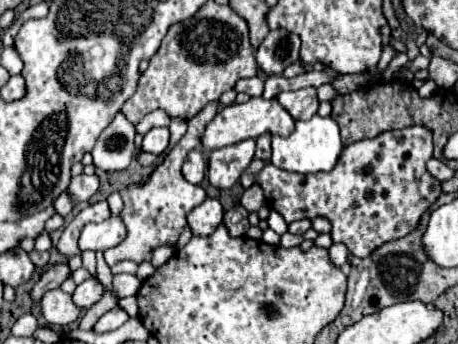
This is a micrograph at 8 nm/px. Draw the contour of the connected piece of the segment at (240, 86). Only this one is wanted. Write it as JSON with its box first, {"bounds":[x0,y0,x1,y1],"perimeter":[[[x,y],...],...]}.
{"bounds":[235,76,263,96],"perimeter":[[[257,76],[251,78],[251,80],[239,80],[235,84],[235,90],[237,92],[245,92],[249,96],[261,96],[263,94],[263,80],[259,80]]]}

